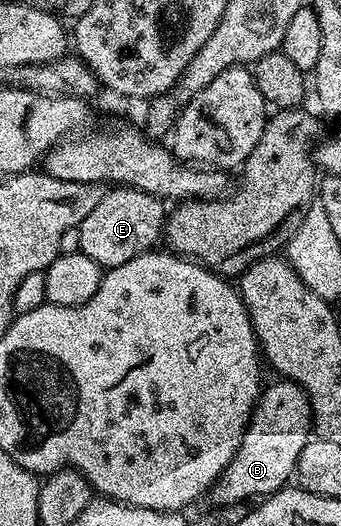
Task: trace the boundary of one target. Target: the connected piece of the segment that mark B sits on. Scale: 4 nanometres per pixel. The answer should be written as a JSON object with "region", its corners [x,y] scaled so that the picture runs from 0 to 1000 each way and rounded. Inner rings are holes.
{"region":[[[848,721],[809,726],[821,728],[783,730],[765,741],[736,776],[739,806],[713,814],[680,875],[628,920],[636,958],[713,958],[727,949],[801,941],[859,909],[874,869],[909,833],[903,753]]]}

